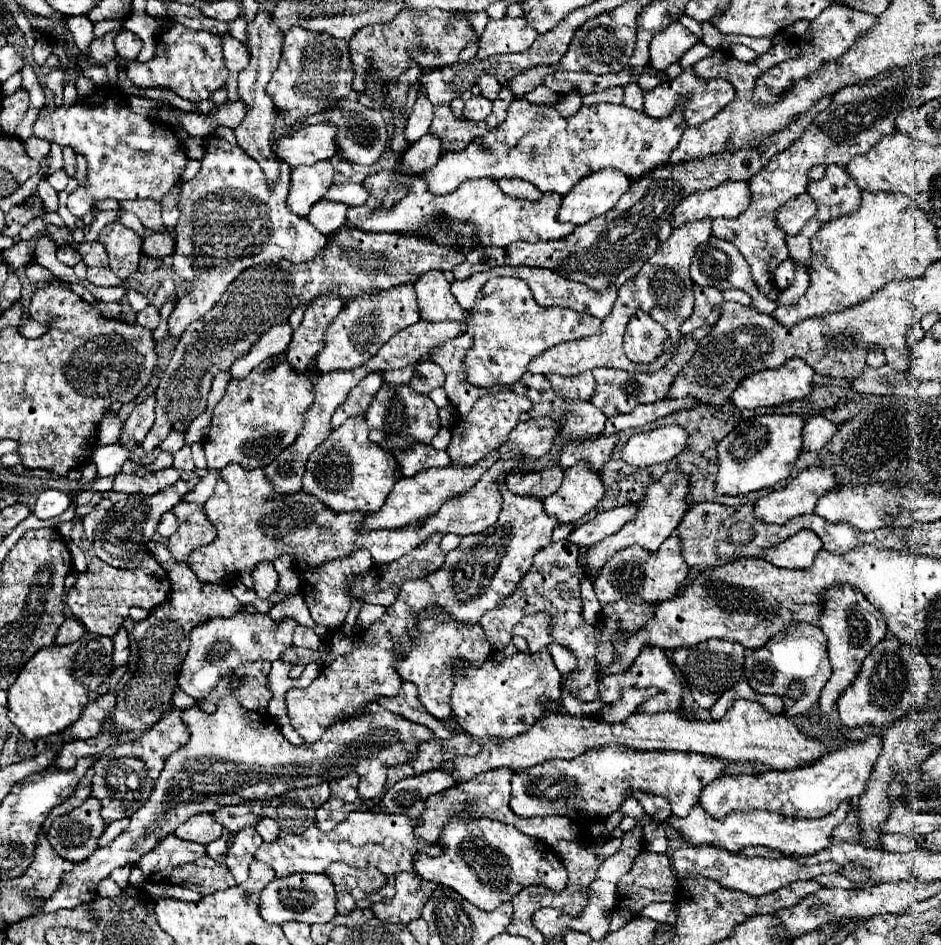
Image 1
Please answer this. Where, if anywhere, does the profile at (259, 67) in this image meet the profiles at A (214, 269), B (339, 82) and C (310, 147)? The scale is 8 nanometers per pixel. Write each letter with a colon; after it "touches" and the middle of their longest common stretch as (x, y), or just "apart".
A: touches (261, 168)
B: touches (273, 72)
C: touches (275, 150)

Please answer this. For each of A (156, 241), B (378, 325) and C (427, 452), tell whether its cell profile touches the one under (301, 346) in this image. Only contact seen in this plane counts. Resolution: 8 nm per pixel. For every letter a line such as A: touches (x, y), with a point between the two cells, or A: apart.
A: apart
B: touches (325, 330)
C: apart

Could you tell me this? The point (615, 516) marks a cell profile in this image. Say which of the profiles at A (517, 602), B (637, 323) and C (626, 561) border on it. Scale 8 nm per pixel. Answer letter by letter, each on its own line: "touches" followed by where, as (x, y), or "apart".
A: touches (575, 544)
B: apart
C: apart

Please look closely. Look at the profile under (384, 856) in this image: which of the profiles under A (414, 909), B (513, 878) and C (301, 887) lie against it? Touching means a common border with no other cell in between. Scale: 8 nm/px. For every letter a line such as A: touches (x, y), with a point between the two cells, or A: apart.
A: touches (405, 871)
B: touches (427, 855)
C: touches (299, 873)

